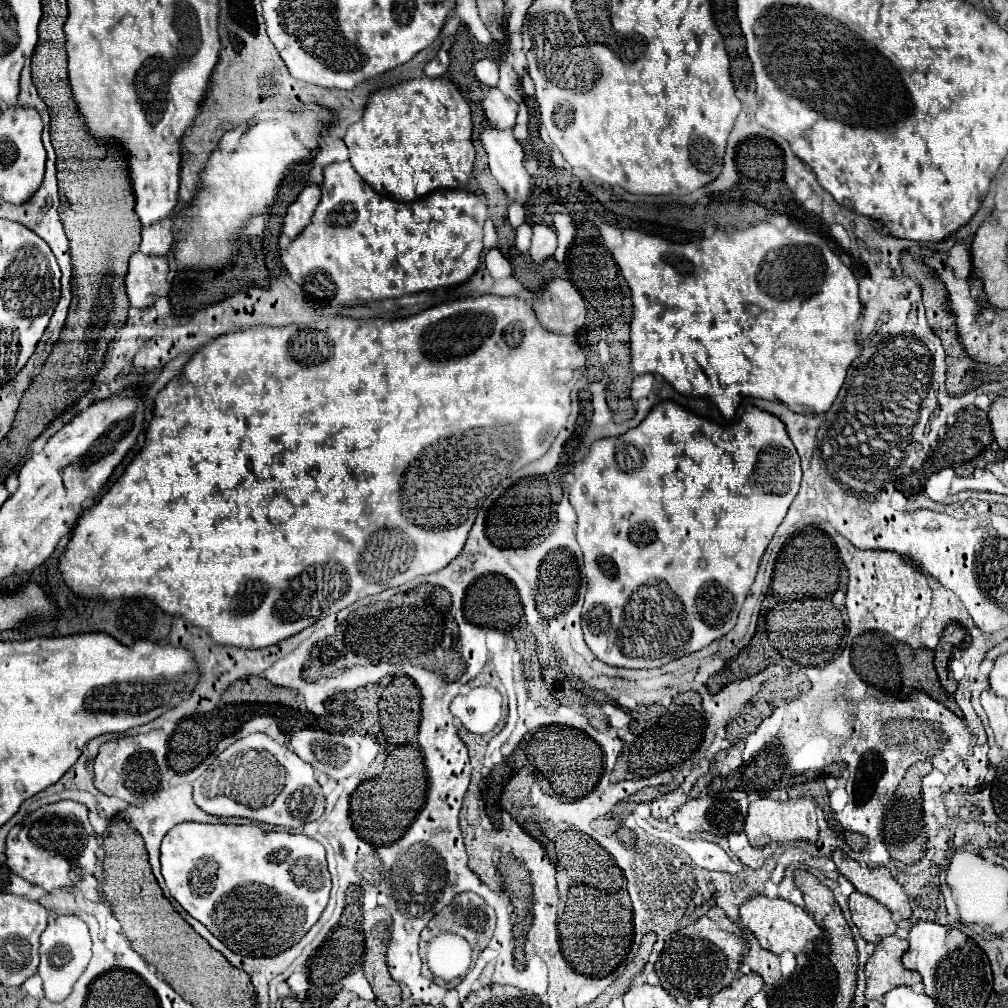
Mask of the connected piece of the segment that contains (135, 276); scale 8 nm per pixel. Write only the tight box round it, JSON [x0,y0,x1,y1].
[125,252,169,308]

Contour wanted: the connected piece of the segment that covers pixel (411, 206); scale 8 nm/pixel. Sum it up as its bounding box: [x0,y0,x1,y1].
[281,160,487,306]

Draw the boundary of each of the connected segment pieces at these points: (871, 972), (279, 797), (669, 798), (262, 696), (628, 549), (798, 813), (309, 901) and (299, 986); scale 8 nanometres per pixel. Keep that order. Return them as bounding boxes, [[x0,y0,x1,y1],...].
[[865,936,921,1000],[193,734,325,828],[651,786,687,820],[223,676,305,711],[569,400,801,668],[745,798,817,846],[161,822,331,956],[287,973,310,992]]

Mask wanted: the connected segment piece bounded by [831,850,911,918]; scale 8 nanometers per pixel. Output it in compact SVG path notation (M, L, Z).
M833 850L831 860L839 868L839 872L863 894L873 896L877 902L885 904L891 912L899 914L901 918L911 916L907 894L903 892L901 884L891 876L891 872L883 866L869 868L861 866L857 860L849 858L843 850Z

